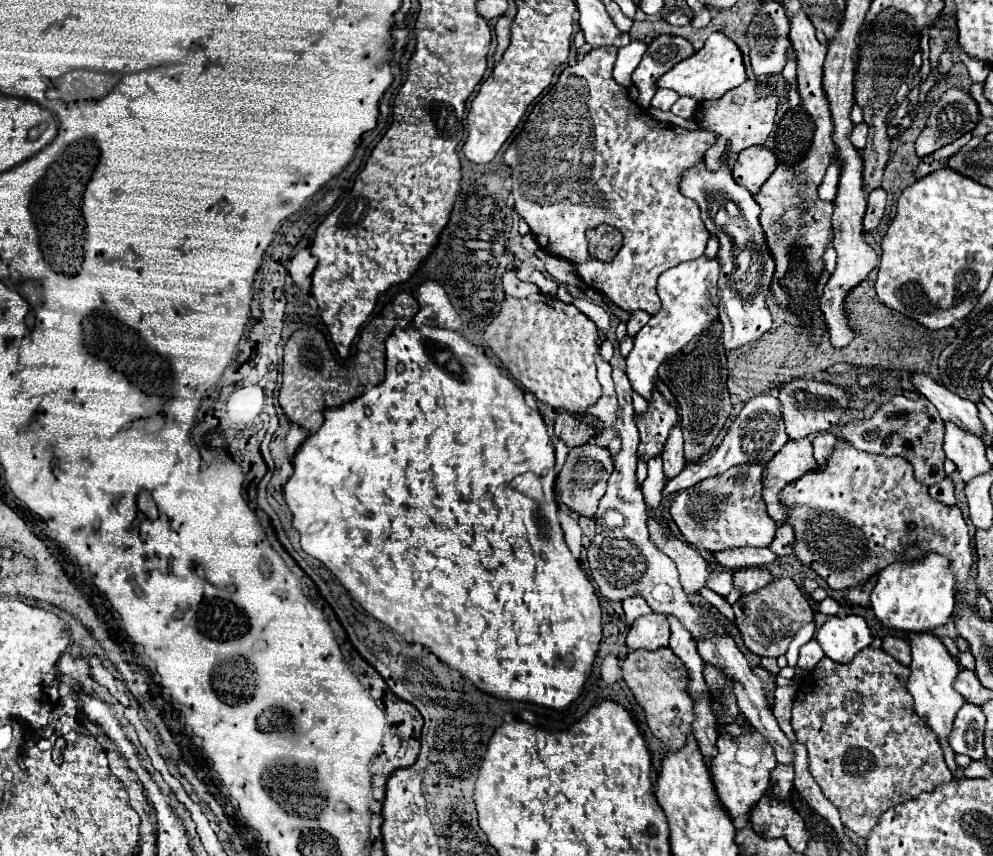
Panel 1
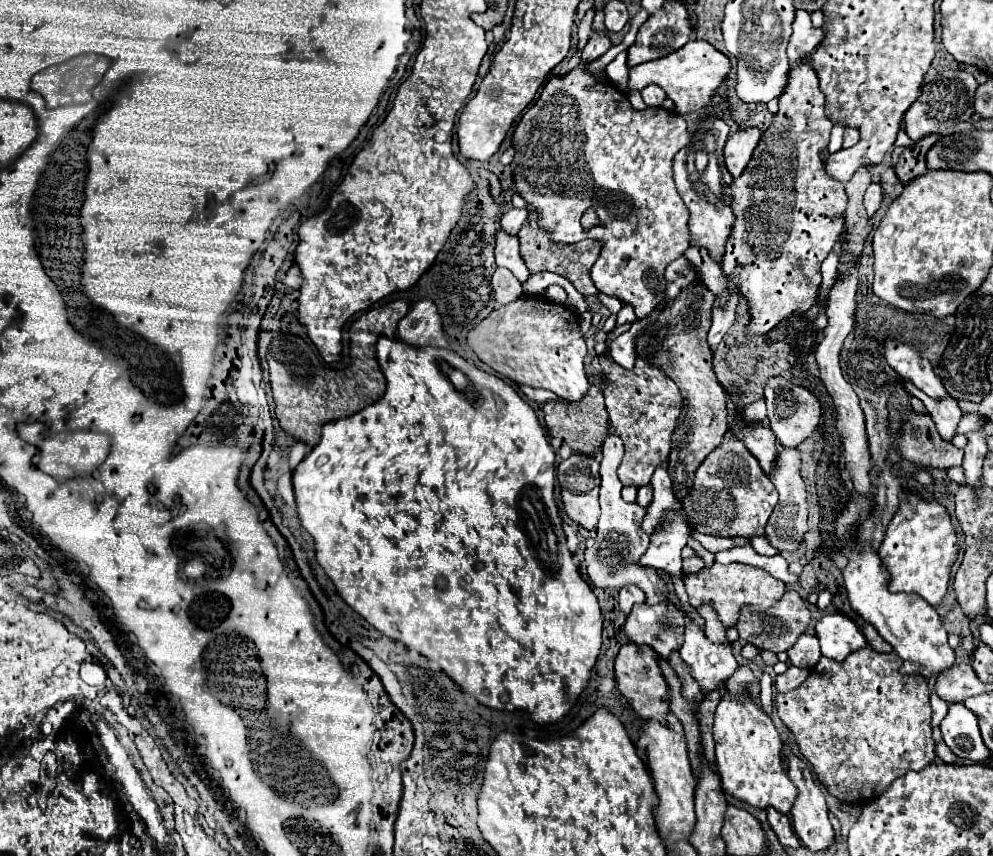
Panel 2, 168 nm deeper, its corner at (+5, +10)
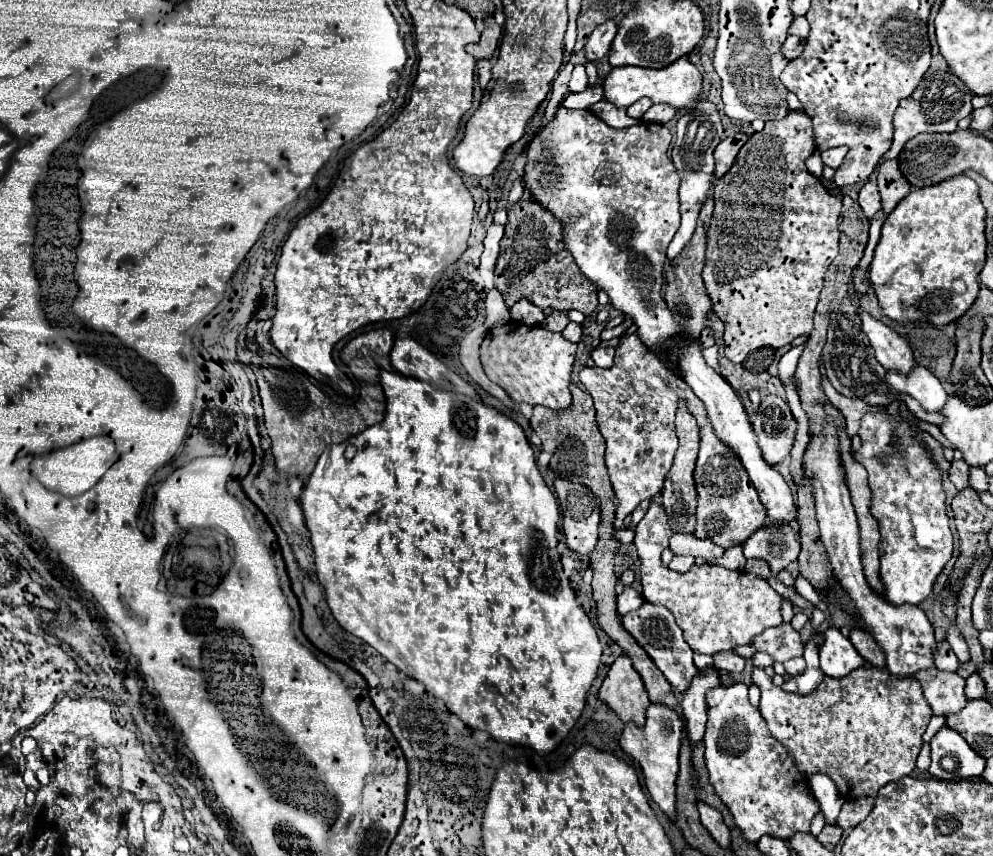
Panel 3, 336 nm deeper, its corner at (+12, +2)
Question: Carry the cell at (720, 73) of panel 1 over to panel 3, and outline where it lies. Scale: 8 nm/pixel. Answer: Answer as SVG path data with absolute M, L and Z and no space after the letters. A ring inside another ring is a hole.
M688 58L676 60L674 64L662 70L620 66L620 68L612 68L604 78L604 98L618 108L628 108L642 96L648 96L652 102L666 102L672 104L676 110L690 110L698 102L700 90L702 90L702 74L694 64L690 64Z

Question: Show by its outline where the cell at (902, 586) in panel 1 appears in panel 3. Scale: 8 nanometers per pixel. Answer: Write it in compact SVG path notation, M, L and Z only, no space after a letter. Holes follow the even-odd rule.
M880 408L878 412L864 414L858 436L862 440L862 446L852 456L868 472L868 484L872 490L870 514L878 520L880 526L880 578L886 586L886 600L896 606L918 604L932 592L936 576L952 556L952 532L944 504L946 494L942 488L942 474L934 466L926 446L922 444L922 440L918 440L912 424L902 412L898 416L890 416L886 408Z

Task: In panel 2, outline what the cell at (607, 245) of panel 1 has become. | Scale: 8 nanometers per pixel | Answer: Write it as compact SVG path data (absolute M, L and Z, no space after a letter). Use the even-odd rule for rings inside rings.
M529 214L529 218L525 220L521 232L519 232L519 242L521 242L521 256L527 264L527 268L531 270L531 274L535 272L555 272L555 274L561 274L565 276L583 296L587 294L597 294L597 288L589 276L589 268L595 264L599 252L601 252L601 244L597 240L583 240L583 242L577 242L577 244L557 244L553 242L547 234L543 234L543 230L539 228L537 224L537 218L535 214Z

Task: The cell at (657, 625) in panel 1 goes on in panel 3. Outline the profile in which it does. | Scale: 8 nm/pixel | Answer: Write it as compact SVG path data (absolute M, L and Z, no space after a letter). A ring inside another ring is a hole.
M646 602L638 610L628 612L622 618L622 624L634 636L634 640L648 652L648 656L652 658L652 662L658 666L658 670L668 680L672 692L676 692L676 696L680 696L682 692L686 692L688 690L688 684L692 682L692 676L696 676L698 668L694 666L694 660L692 660L692 654L694 652L684 642L682 630L676 626L674 616L668 612L668 608Z

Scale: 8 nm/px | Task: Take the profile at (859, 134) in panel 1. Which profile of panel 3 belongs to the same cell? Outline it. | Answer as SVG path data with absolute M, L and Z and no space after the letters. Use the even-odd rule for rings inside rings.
M846 146L830 148L830 150L824 150L824 152L822 152L822 160L824 160L824 164L826 164L826 166L830 166L830 168L834 168L834 170L836 170L836 168L842 164L842 160L844 160L846 152L848 152L848 148L846 148Z

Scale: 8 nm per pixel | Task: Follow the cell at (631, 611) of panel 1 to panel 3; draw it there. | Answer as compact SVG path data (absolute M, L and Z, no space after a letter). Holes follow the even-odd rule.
M626 586L622 594L618 594L618 616L624 616L636 608L640 608L644 604L644 598L640 592L636 592L634 588Z

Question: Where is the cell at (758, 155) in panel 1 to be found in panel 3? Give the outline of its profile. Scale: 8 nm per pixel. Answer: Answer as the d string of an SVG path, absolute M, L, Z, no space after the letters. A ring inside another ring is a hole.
M734 134L734 136L728 136L726 140L722 140L716 150L714 150L714 160L716 160L716 168L714 168L714 176L716 178L722 178L730 166L734 164L734 158L738 154L738 150L744 146L744 142L748 140L746 134Z

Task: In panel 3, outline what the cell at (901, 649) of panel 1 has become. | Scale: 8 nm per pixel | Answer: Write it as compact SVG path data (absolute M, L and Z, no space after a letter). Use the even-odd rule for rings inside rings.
M854 628L850 632L850 642L854 644L854 648L858 650L858 654L872 666L876 668L886 668L886 660L884 660L884 652L880 652L880 646L872 640L872 636L868 636L868 632Z

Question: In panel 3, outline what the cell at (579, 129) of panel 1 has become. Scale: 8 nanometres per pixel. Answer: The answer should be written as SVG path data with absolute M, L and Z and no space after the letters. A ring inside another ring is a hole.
M558 108L556 118L550 126L542 128L542 134L536 136L528 150L526 150L526 190L532 194L534 200L538 200L544 208L548 208L564 226L564 244L572 252L578 268L590 278L598 290L608 292L610 302L616 310L630 316L638 326L638 338L644 342L644 346L656 354L662 362L666 362L670 368L678 370L682 380L696 392L696 396L706 404L708 416L712 420L712 426L718 434L718 438L728 444L742 460L746 472L750 474L752 484L758 490L760 502L766 508L766 514L776 524L796 522L798 510L792 498L792 490L786 484L786 480L764 462L762 452L758 448L756 434L752 430L752 424L748 422L748 414L734 392L734 388L718 376L702 358L702 350L698 342L688 342L682 338L684 328L678 324L662 294L662 266L666 260L666 248L670 240L674 238L678 226L680 226L680 206L678 206L678 172L668 156L672 134L662 124L652 122L640 122L640 126L630 126L626 130L614 130L606 126L600 118L590 114L588 110L566 110Z

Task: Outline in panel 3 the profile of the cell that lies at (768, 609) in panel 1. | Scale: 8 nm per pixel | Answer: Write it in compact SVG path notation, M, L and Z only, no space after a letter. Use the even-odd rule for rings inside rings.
M780 624L776 628L764 630L760 636L754 638L752 646L760 652L770 654L776 662L786 662L790 658L802 656L804 652L800 634L790 624Z

